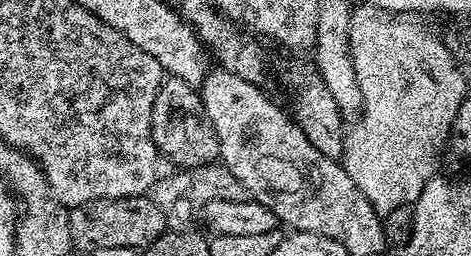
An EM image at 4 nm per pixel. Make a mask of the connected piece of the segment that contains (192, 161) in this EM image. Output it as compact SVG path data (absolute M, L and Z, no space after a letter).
M172 76L166 77L153 105L151 132L158 150L174 167L207 166L220 159L219 140L216 136L201 138L201 120L203 124L201 95L195 89L194 83L184 82L181 78Z

